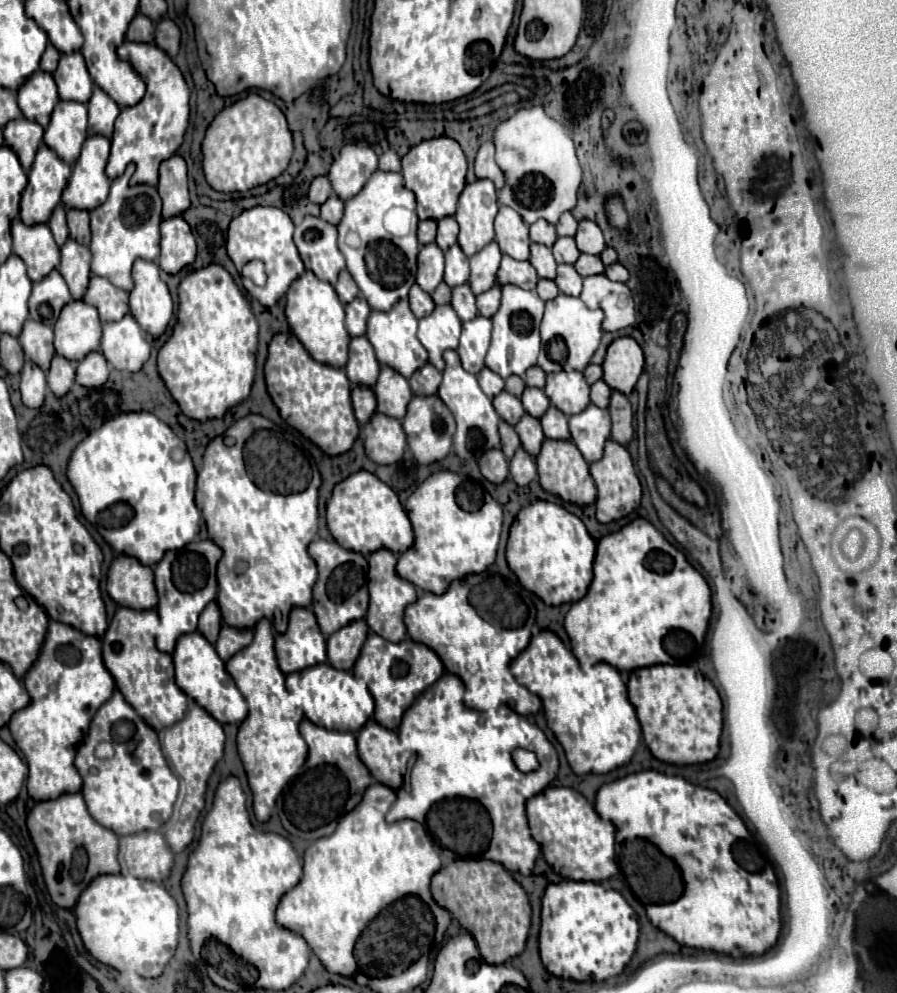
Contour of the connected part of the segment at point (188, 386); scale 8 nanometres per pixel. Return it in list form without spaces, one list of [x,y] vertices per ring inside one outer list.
[[[209,265],[189,273],[179,285],[179,313],[173,335],[159,351],[159,375],[179,403],[181,411],[197,421],[223,417],[231,407],[245,401],[253,387],[257,353],[257,319],[249,301],[235,285],[233,277],[221,265]]]

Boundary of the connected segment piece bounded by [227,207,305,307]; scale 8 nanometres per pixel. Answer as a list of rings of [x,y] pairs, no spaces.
[[[253,207],[243,211],[239,217],[235,217],[229,225],[227,233],[227,253],[237,269],[243,267],[245,261],[257,257],[265,261],[269,281],[265,287],[261,287],[257,299],[263,307],[273,307],[277,301],[287,293],[291,281],[299,279],[305,273],[303,261],[299,257],[299,251],[293,243],[293,221],[287,213],[283,213],[277,207]]]

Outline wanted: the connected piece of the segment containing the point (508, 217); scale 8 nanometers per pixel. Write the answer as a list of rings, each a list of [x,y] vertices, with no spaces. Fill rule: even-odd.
[[[499,207],[495,217],[495,241],[501,251],[513,259],[529,259],[529,227],[511,207]]]

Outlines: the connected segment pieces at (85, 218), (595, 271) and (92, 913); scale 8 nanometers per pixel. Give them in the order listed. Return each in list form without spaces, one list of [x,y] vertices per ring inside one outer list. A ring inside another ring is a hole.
[[[69,209],[67,211],[67,225],[71,239],[79,241],[81,245],[91,243],[91,229],[89,229],[89,213],[83,209]]]
[[[581,255],[575,263],[575,269],[581,277],[589,277],[589,275],[599,275],[605,271],[605,265],[601,261],[599,255]]]
[[[101,875],[75,905],[77,929],[89,953],[117,971],[159,977],[179,943],[179,909],[167,889],[133,875]]]

